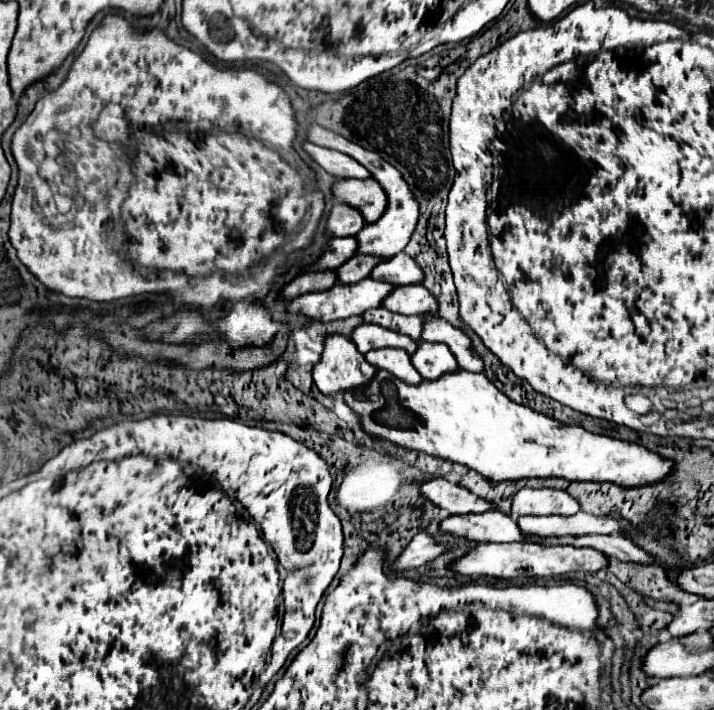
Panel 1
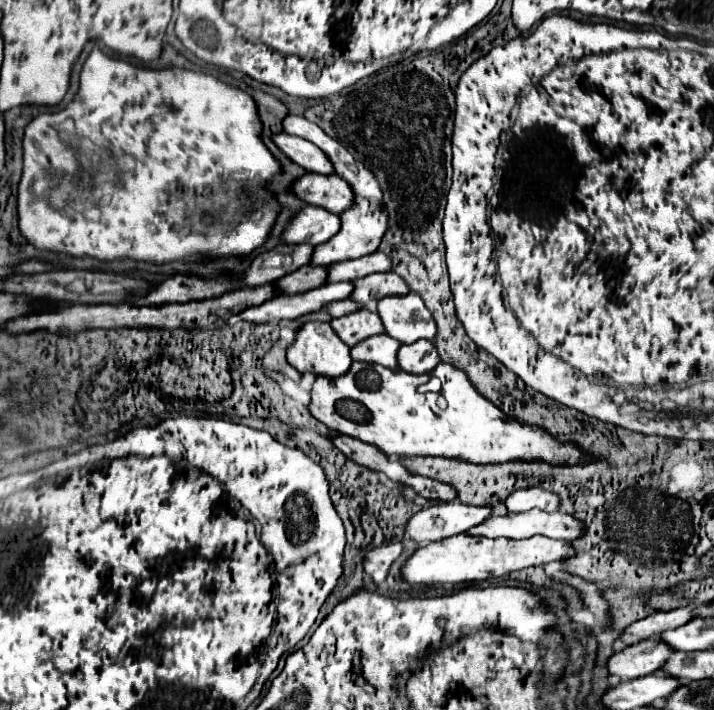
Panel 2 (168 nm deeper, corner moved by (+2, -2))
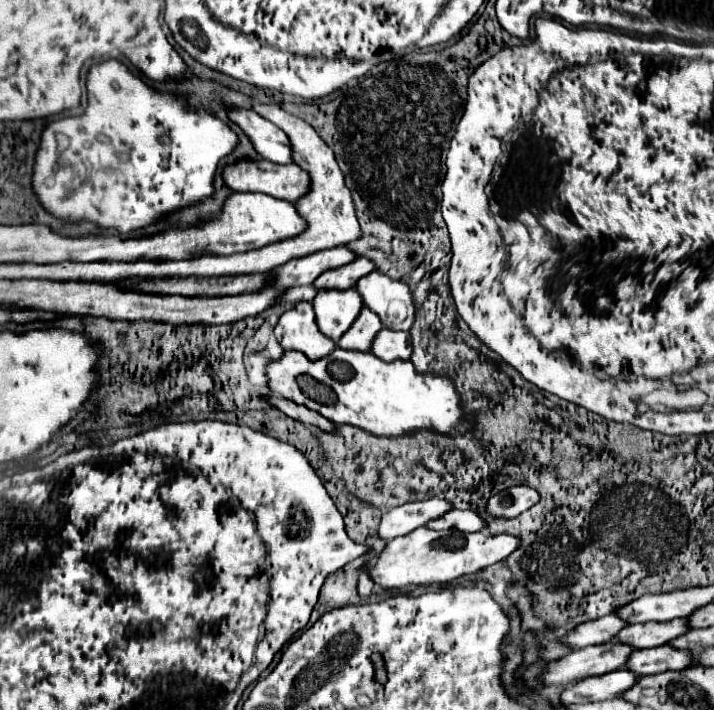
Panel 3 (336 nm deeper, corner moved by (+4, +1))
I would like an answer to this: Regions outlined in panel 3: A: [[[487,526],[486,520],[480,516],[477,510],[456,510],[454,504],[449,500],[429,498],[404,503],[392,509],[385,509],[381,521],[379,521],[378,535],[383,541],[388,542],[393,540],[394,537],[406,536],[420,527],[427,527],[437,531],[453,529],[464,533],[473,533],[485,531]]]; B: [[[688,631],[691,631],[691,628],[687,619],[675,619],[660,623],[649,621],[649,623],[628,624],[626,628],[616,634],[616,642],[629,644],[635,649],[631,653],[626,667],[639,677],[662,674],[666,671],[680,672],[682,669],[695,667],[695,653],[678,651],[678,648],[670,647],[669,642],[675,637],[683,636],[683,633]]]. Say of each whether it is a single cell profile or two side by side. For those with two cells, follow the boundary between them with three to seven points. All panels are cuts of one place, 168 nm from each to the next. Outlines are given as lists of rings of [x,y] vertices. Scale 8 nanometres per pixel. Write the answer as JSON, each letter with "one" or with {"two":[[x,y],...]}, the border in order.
{"A":{"two":[[455,509],[432,519],[425,526]]},"B":{"two":[[668,645],[651,647],[635,649]]}}

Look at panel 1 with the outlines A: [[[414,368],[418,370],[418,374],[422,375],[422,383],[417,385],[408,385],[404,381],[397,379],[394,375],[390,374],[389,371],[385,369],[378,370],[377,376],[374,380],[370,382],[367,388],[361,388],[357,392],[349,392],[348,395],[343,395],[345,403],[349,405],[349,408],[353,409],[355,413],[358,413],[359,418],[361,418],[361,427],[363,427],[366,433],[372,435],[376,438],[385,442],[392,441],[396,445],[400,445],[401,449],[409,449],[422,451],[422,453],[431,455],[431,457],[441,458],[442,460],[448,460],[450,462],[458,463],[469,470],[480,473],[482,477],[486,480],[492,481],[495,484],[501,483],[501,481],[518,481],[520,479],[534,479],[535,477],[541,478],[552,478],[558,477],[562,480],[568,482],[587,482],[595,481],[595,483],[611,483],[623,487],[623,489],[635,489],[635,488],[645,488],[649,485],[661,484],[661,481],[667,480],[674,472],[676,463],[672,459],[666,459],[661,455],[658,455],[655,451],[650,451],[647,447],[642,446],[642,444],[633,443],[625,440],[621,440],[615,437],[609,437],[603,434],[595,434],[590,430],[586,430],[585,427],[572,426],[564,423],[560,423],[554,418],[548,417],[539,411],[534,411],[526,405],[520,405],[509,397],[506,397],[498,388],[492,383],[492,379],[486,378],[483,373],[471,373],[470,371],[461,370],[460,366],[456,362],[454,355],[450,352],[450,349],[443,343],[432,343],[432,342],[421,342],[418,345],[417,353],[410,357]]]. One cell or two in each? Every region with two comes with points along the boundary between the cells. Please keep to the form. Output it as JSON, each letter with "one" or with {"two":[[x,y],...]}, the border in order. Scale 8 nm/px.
{"A":{"two":[[461,370],[445,373],[431,380],[423,380]]}}

